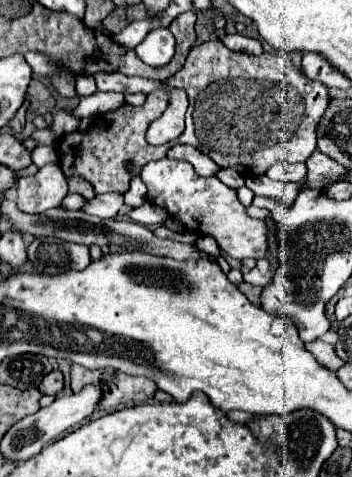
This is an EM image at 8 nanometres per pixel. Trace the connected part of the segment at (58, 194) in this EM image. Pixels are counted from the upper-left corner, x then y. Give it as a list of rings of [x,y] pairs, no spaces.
[[[47,164],[39,168],[35,176],[17,180],[17,206],[23,212],[45,212],[61,206],[67,196],[67,180],[59,164]]]

